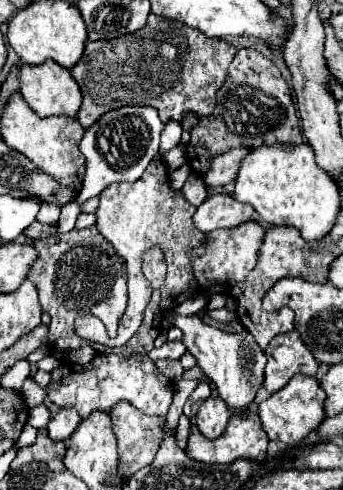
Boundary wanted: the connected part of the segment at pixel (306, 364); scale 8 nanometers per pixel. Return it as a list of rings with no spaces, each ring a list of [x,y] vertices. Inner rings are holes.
[[[288,331],[270,341],[266,349],[266,379],[264,387],[270,393],[280,391],[296,373],[316,377],[320,363],[302,343],[298,331]]]

